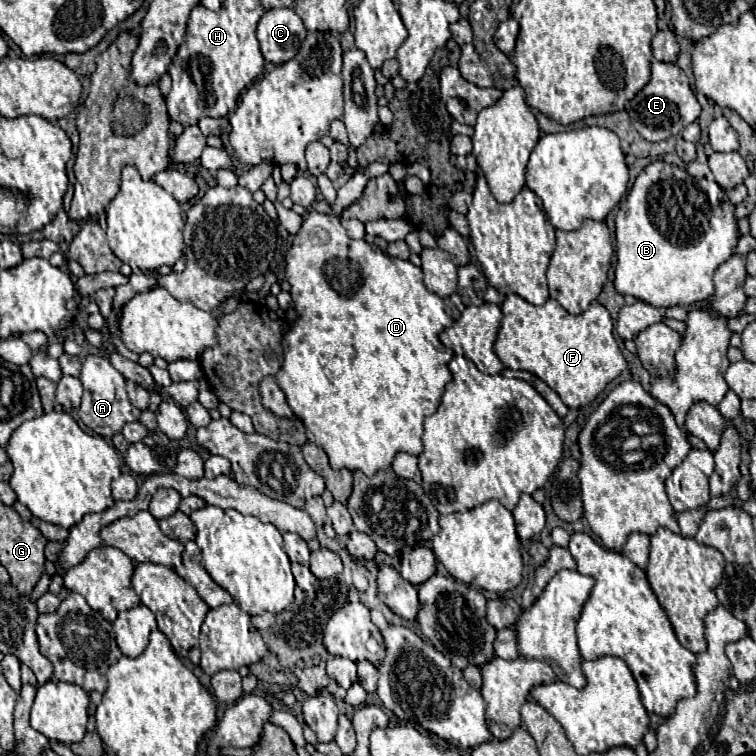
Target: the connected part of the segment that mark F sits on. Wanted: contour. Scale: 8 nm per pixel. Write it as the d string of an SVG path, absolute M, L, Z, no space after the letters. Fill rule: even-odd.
M510 294L502 302L502 314L502 326L494 344L494 352L500 358L500 362L510 370L526 370L544 380L568 408L588 406L606 388L610 380L614 380L622 370L626 370L626 360L614 340L612 318L608 310L598 302L592 304L580 316L572 316L556 300L548 300L542 306L534 306L524 298Z

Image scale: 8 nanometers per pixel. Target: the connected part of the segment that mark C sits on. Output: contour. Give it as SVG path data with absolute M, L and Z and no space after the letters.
M276 8L268 10L260 18L256 36L264 60L284 64L298 52L306 36L306 28L292 8Z

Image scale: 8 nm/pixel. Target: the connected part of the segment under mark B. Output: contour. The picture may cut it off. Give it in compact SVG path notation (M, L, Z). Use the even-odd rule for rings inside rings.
M652 162L634 180L628 198L622 202L620 212L616 216L618 262L614 286L620 294L630 294L656 308L688 306L710 300L710 296L714 294L712 274L722 262L732 256L736 242L738 222L734 216L734 204L724 196L724 190L716 182L708 182L706 178L692 178L686 170L666 162Z

